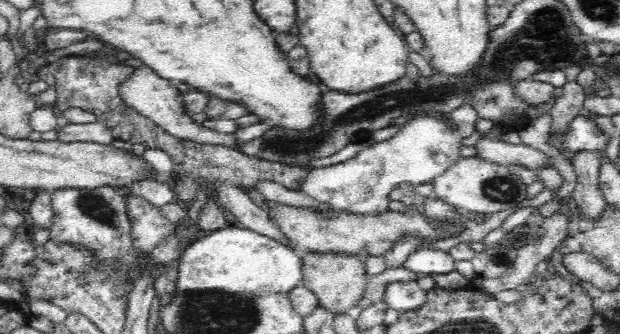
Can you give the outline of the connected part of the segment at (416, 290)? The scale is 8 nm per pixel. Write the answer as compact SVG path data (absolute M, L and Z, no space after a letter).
M417 282L391 284L384 294L389 307L399 313L415 312L427 304L427 293Z

